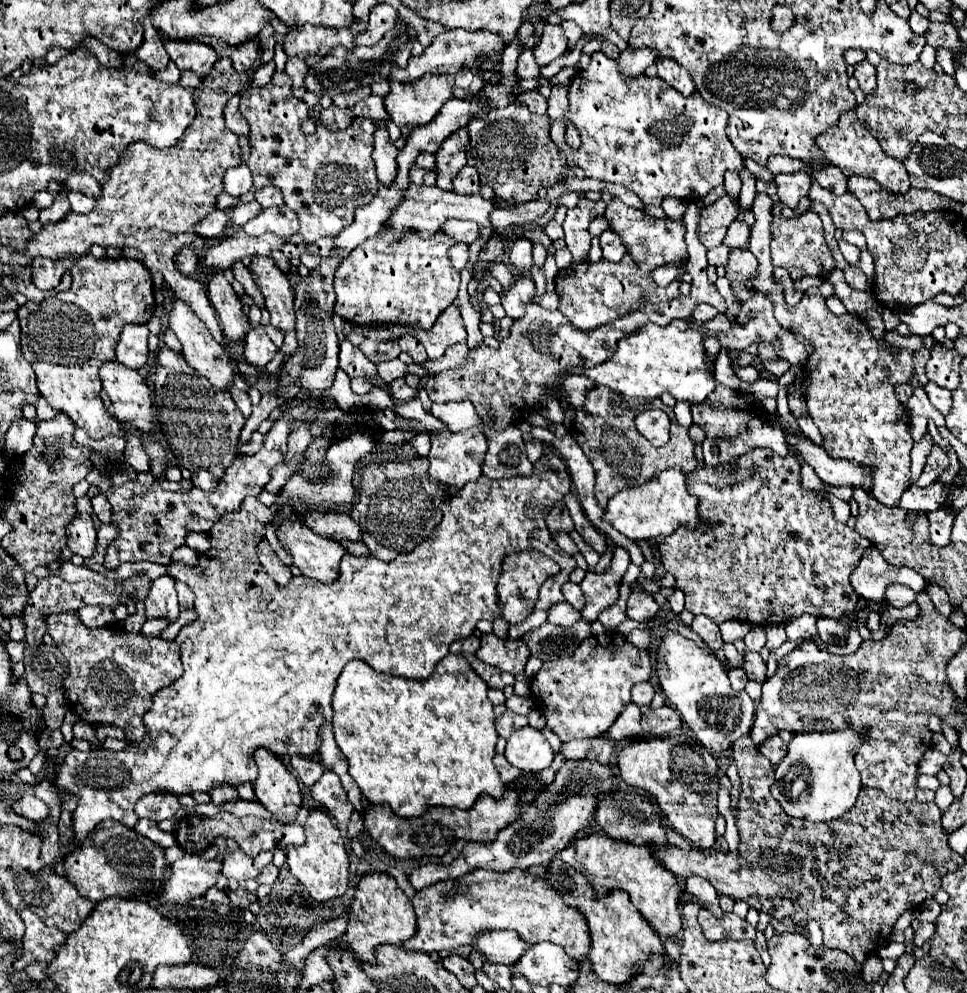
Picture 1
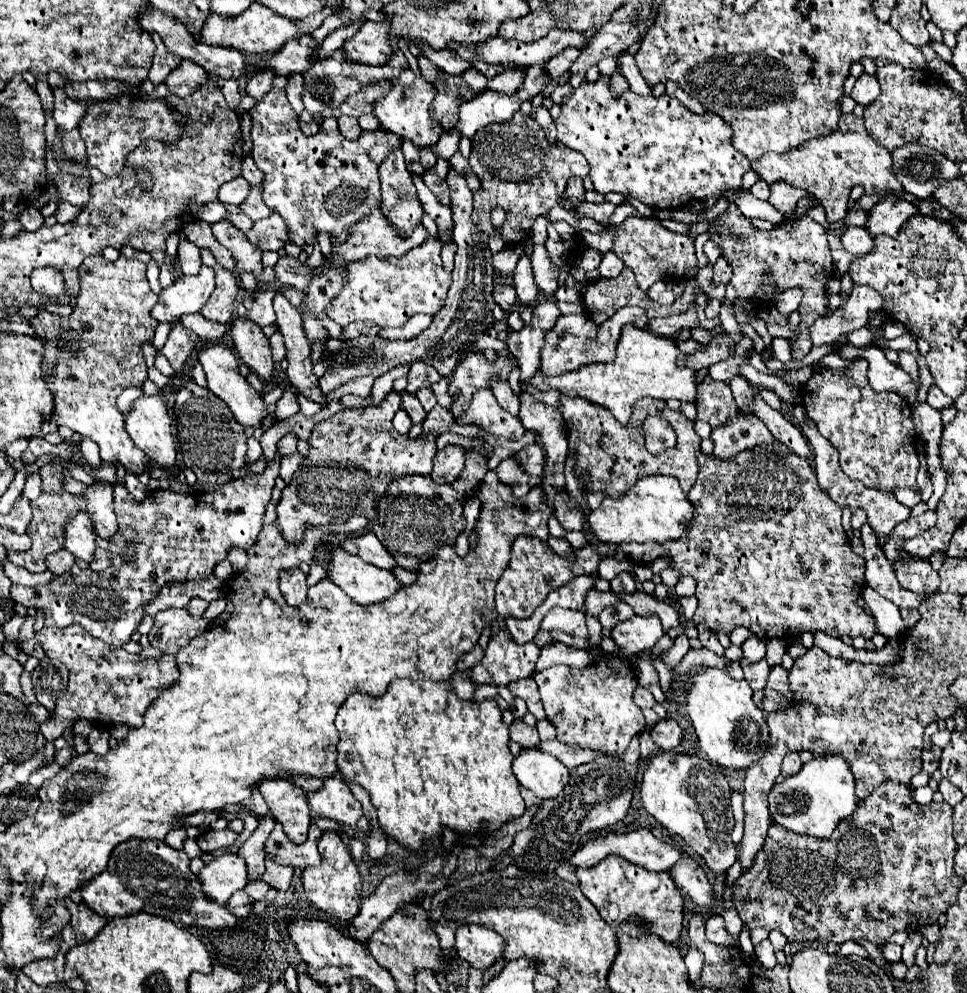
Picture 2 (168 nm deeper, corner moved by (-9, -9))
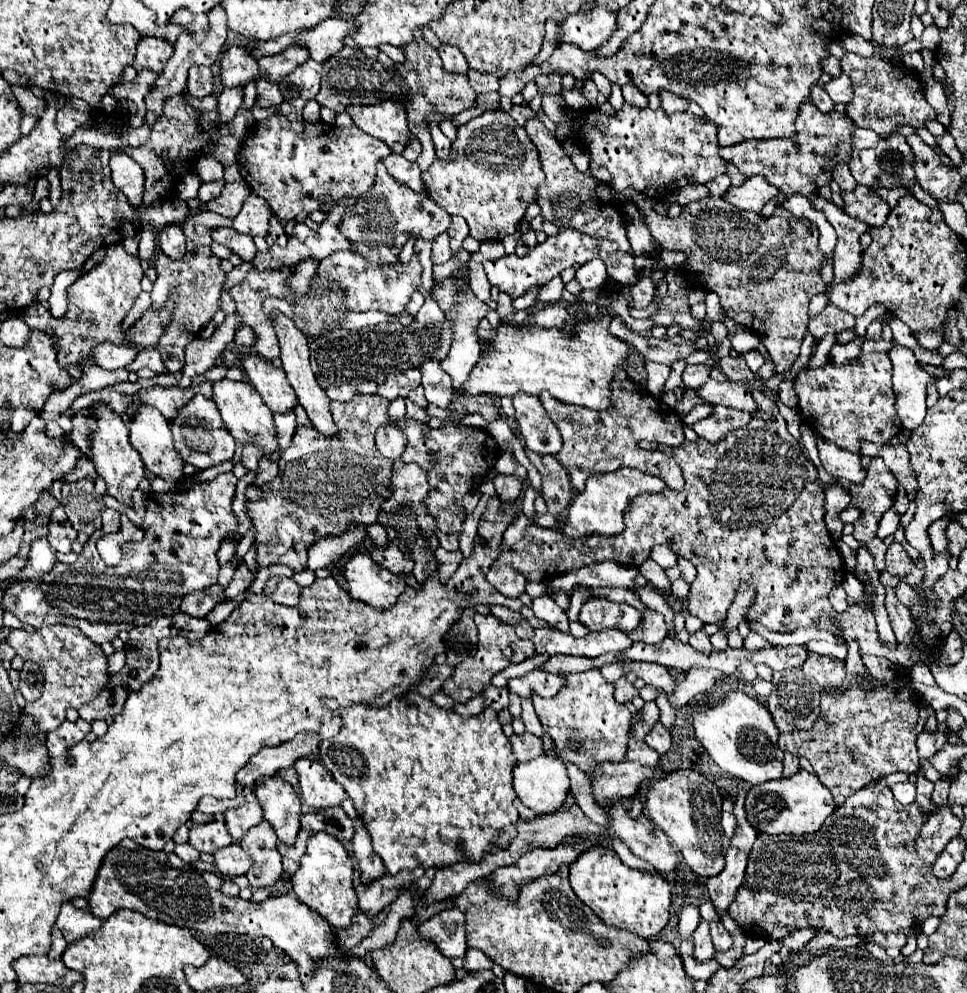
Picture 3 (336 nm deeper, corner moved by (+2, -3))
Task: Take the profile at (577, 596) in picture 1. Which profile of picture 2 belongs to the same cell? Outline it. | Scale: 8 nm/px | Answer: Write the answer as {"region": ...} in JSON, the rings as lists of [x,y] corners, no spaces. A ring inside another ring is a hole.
{"region":[[[590,589],[588,595],[586,595],[586,601],[584,601],[584,613],[592,615],[592,617],[598,617],[604,607],[614,605],[614,603],[618,603],[618,599],[610,591],[608,593],[600,593],[596,589]]]}

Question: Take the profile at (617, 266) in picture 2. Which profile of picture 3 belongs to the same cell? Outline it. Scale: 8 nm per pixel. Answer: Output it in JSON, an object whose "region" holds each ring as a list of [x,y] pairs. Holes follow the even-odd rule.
{"region":[[[593,259],[593,261],[585,263],[585,265],[581,265],[577,269],[575,279],[579,281],[579,285],[583,289],[601,289],[609,281],[607,271],[605,271],[605,263],[601,263],[601,259]]]}

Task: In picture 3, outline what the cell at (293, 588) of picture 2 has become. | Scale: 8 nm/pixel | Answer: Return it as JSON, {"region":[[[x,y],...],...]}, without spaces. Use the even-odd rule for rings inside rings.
{"region":[[[271,577],[265,585],[265,595],[269,595],[275,603],[287,605],[287,607],[297,607],[299,605],[299,595],[301,587],[287,577]]]}

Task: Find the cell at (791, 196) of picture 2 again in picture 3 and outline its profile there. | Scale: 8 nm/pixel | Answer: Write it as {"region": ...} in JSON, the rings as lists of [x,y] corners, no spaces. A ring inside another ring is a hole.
{"region":[[[749,177],[743,185],[731,187],[725,195],[725,201],[739,209],[749,209],[759,213],[767,201],[777,197],[777,189],[767,183],[767,179],[761,177]]]}

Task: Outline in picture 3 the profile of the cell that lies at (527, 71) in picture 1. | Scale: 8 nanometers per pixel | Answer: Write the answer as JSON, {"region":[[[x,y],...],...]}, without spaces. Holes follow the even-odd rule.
{"region":[[[469,69],[467,73],[471,87],[475,89],[475,93],[491,93],[499,89],[499,81],[495,75],[485,75],[485,73],[477,73],[473,69]]]}

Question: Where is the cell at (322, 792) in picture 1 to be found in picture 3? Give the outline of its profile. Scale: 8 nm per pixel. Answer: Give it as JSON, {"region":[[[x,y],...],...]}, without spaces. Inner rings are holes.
{"region":[[[297,759],[293,767],[299,773],[299,789],[303,801],[313,809],[325,809],[341,805],[347,797],[345,789],[335,783],[335,779],[321,767],[317,759]]]}

